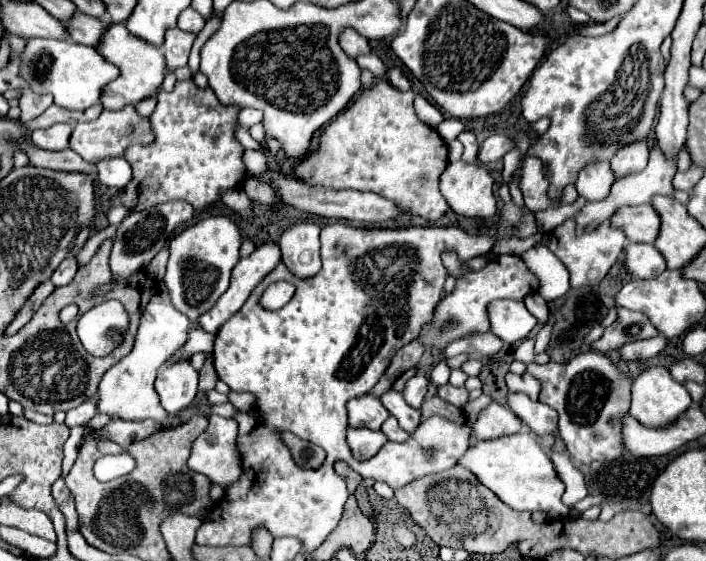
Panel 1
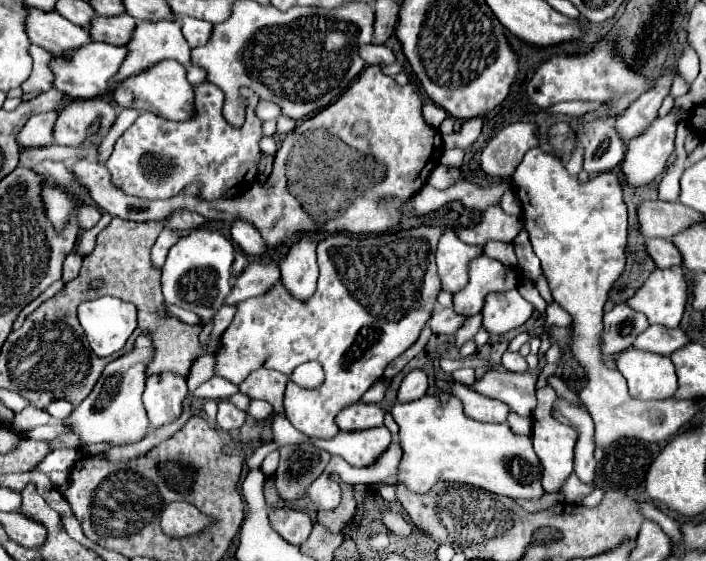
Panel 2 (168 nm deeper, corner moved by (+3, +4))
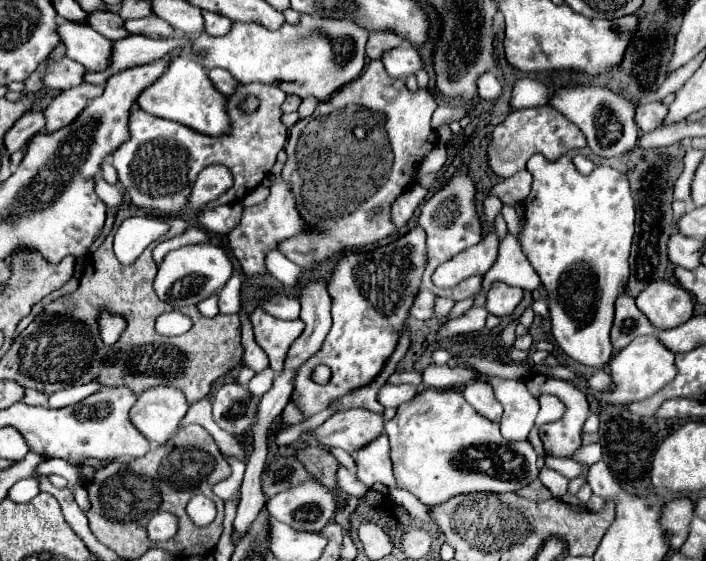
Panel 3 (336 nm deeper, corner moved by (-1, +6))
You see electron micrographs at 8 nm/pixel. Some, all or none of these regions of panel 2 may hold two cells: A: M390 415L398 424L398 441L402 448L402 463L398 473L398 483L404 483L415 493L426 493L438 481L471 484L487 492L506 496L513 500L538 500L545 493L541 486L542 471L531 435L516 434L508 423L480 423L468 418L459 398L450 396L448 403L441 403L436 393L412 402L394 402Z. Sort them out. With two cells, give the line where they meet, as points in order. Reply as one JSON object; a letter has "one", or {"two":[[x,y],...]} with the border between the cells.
{"A":"one"}

